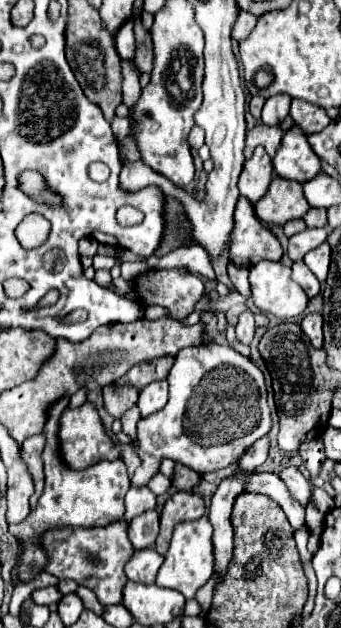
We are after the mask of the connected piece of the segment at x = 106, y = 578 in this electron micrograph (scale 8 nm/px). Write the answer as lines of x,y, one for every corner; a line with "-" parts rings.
114,522
102,528
54,528
44,532
42,542
50,556
46,572
58,576
60,580
72,578
80,586
90,588
102,606
122,602
122,588
126,584
124,564
134,554
126,522

